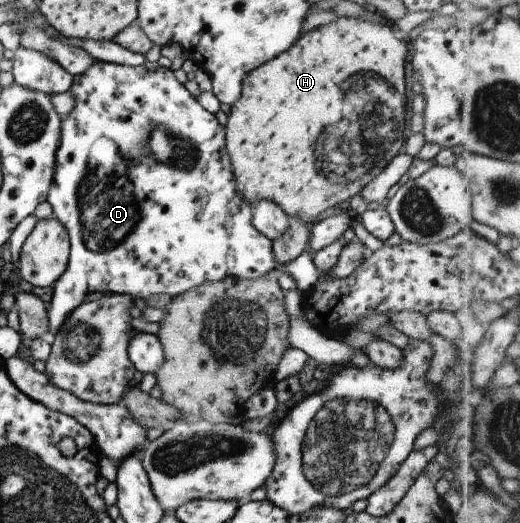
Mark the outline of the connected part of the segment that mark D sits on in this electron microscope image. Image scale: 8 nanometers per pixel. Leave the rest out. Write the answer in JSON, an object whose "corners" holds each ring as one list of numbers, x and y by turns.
{"corners":[[94,61,82,74,73,77,69,92,73,97,73,108,60,123,59,143,55,152,53,181,47,192,46,201,51,206,54,216,66,229,69,238,69,255,64,272,52,285,52,295,46,308,47,331,55,335,63,322,80,306,84,296,92,292,130,295,145,299,153,294,164,293,176,296,199,284,216,282,224,277,255,279,263,274,285,272,296,282,298,292,312,289,318,280,319,272,312,262,312,253,302,252,294,260,280,264,271,253,271,240,259,233,251,223,251,208,234,190,234,179,229,158,225,149,225,130,216,121,213,114,204,110,198,101,190,96,184,85,172,75,172,69,160,67,156,63,145,61,137,67,115,65]]}

